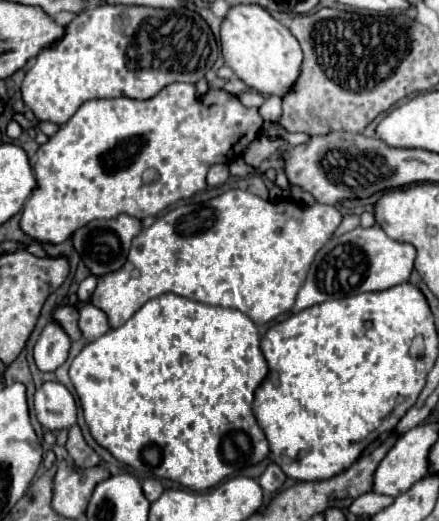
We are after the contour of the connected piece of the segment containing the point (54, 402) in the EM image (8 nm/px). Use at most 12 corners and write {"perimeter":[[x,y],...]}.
{"perimeter":[[61,382],[35,392],[35,414],[57,432],[77,422],[77,404]]}

